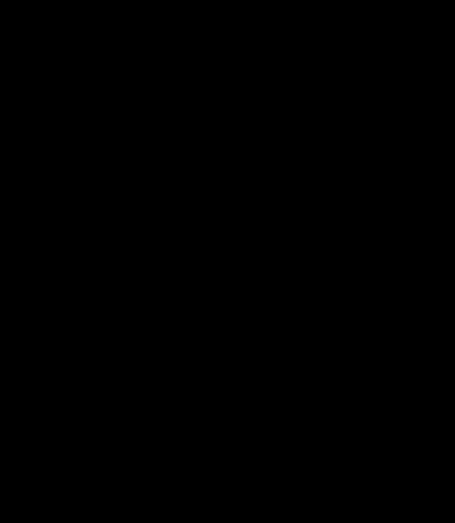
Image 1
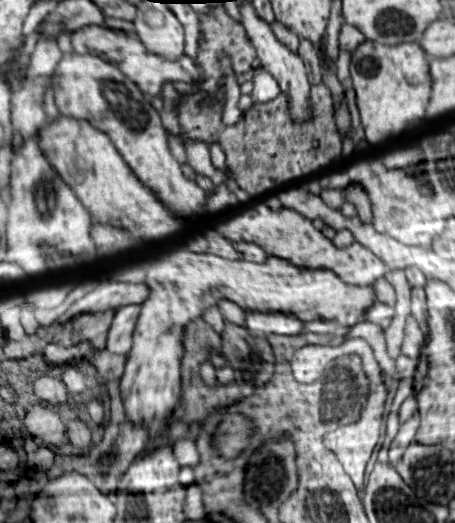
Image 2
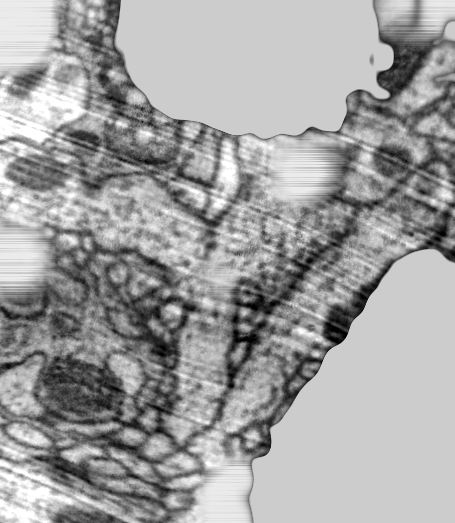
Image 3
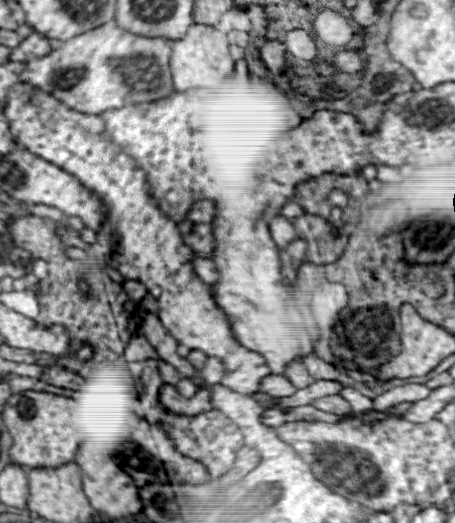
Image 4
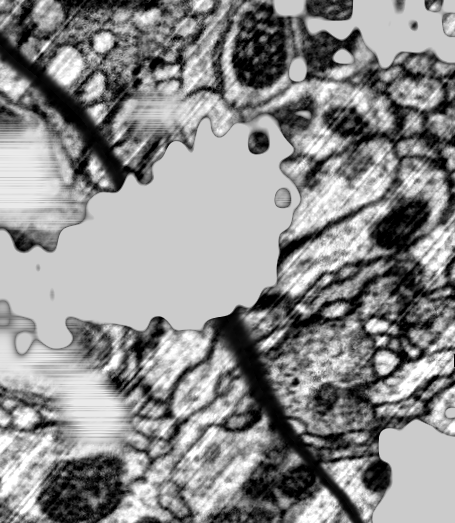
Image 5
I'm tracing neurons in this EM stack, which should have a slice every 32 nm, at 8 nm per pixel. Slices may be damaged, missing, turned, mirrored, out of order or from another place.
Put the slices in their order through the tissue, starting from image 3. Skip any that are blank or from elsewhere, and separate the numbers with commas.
3, 4, 2, 5

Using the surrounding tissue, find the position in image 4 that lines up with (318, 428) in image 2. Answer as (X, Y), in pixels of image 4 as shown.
(393, 301)

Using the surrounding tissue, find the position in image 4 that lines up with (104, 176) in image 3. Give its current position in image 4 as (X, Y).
(359, 113)

